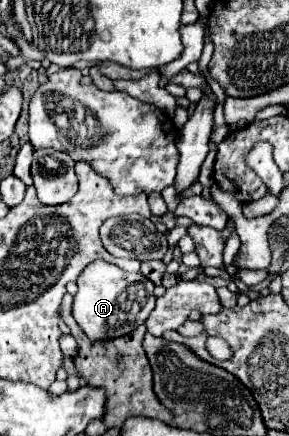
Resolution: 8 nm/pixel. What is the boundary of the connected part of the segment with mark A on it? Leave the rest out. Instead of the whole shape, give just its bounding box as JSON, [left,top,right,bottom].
[73,261,155,341]

